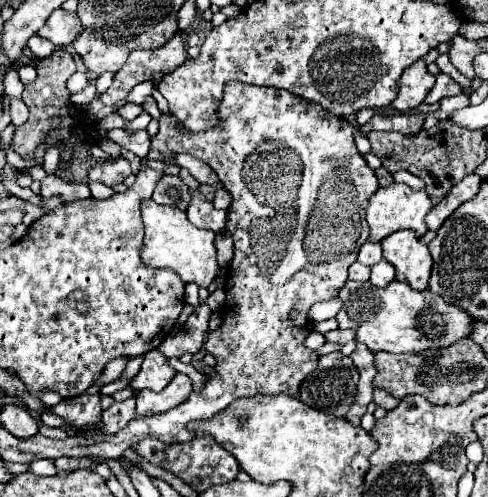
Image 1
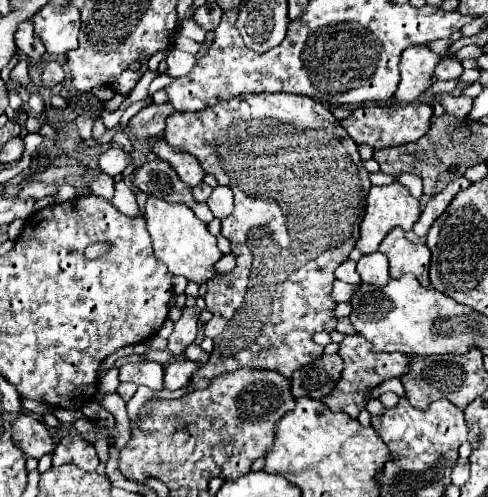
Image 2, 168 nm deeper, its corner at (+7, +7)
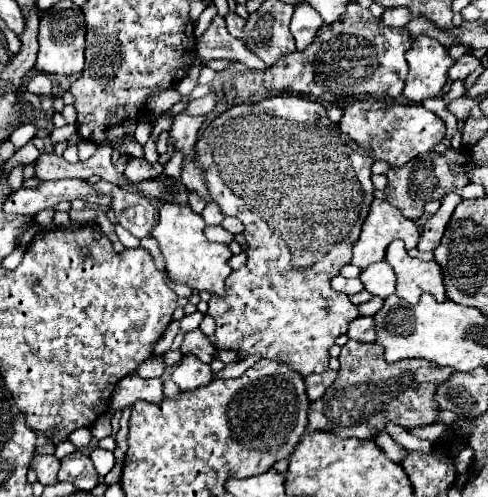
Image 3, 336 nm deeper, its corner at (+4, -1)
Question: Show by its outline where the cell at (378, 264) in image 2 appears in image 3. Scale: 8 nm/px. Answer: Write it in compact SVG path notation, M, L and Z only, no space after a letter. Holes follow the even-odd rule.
M385 260L363 270L359 278L365 284L367 292L371 292L373 296L379 296L383 300L395 292L395 272Z

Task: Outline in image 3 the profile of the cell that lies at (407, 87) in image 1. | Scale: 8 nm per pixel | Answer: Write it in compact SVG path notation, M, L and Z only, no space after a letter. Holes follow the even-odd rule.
M423 34L417 36L415 42L411 44L411 48L407 50L407 62L409 62L409 76L405 82L403 96L411 102L435 98L447 82L447 72L449 72L451 64L455 64L455 60L449 56L449 50L443 44L439 44L437 40L429 38L429 36L423 36Z

